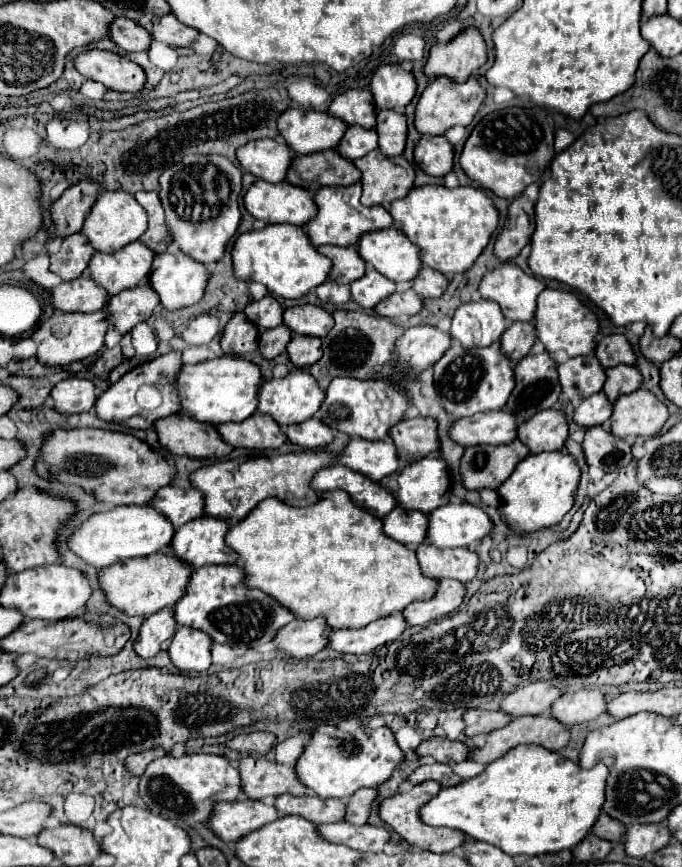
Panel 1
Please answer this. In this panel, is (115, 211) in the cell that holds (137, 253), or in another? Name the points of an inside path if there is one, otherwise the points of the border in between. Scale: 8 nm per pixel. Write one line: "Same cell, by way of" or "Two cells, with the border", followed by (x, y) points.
Two cells, with the border (94, 253), (115, 253), (121, 250), (121, 248), (127, 246), (127, 244), (135, 242), (135, 240), (139, 239)

